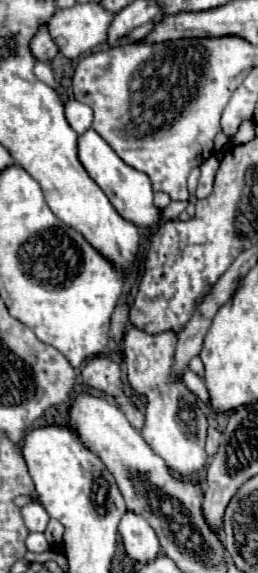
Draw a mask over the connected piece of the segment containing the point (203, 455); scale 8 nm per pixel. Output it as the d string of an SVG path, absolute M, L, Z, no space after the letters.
M132 327L126 333L122 347L126 357L124 361L126 361L127 377L132 389L148 397L146 421L142 427L144 441L156 455L160 455L166 461L170 471L176 471L180 477L190 479L200 475L200 471L210 459L204 449L208 421L204 409L198 405L196 397L186 389L186 385L182 381L170 379L176 339L178 335L172 331L160 335L146 335L144 331Z

